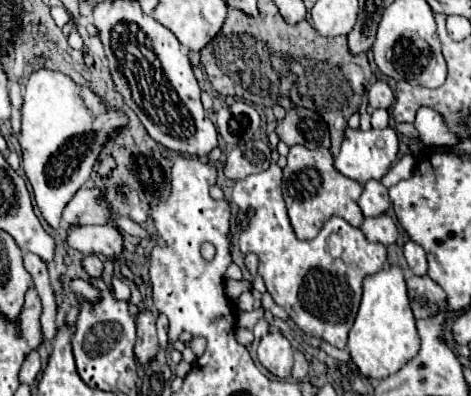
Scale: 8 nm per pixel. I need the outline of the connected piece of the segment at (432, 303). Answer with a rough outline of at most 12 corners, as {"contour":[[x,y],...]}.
{"contour":[[410,275],[416,319],[446,311],[446,293],[428,275]]}

